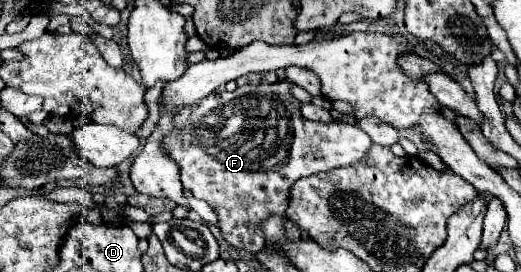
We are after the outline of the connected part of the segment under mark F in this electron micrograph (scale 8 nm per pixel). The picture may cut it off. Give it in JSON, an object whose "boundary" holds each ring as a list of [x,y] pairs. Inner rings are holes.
{"boundary":[[[279,80],[275,84],[247,84],[235,92],[213,92],[203,98],[199,104],[177,106],[173,114],[173,134],[167,134],[161,140],[163,152],[177,162],[181,172],[181,182],[185,190],[191,190],[195,198],[205,200],[217,214],[217,226],[225,242],[237,250],[261,252],[265,246],[265,236],[259,230],[261,222],[269,214],[285,214],[289,204],[289,186],[297,178],[333,170],[337,166],[359,164],[365,160],[365,154],[371,146],[369,136],[349,124],[341,122],[311,122],[301,114],[301,102],[289,92],[291,82]]]}

